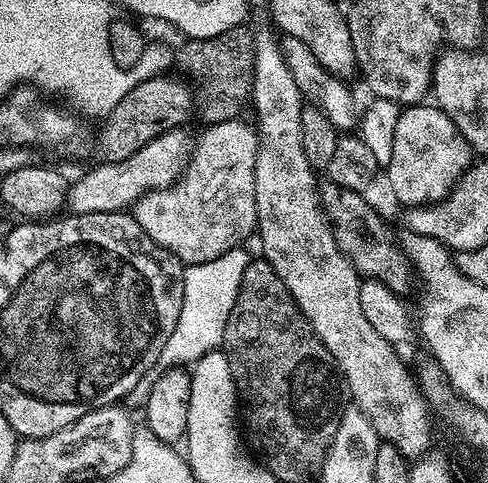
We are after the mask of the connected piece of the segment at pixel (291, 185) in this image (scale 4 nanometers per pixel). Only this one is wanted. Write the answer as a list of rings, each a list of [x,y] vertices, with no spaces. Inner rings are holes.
[[[256,32],[254,51],[252,53],[252,91],[251,107],[256,107],[254,127],[258,133],[256,141],[256,169],[254,170],[254,194],[256,195],[256,232],[260,236],[260,244],[264,247],[263,259],[282,278],[286,290],[300,307],[300,313],[308,319],[318,338],[330,350],[340,369],[347,391],[354,399],[355,407],[364,412],[381,441],[392,444],[403,456],[420,458],[432,444],[432,424],[428,421],[430,409],[415,375],[408,373],[406,365],[400,361],[397,349],[389,340],[382,338],[370,322],[366,322],[366,314],[362,314],[362,301],[358,299],[358,290],[362,277],[352,263],[338,250],[338,242],[334,242],[334,234],[324,211],[320,209],[318,195],[318,176],[312,163],[306,158],[306,150],[302,146],[302,110],[306,101],[294,83],[290,70],[286,70],[286,62],[280,54],[277,37],[268,32]]]

